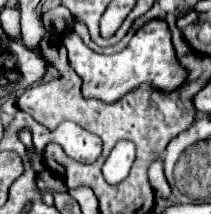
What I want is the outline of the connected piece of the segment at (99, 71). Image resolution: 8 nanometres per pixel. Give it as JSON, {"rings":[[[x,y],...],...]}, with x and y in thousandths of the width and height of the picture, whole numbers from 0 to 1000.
{"rings":[[[725,84],[697,112],[678,112],[621,178],[611,215],[583,243],[536,252],[536,262],[441,243],[431,224],[393,206],[393,187],[346,140],[318,140],[318,159],[289,168],[289,206],[308,206],[318,224],[336,318],[393,364],[403,458],[460,458],[479,477],[555,477],[592,439],[659,411],[668,393],[706,393],[725,421],[773,430],[773,439],[801,439],[886,393],[896,336],[839,280],[839,252],[810,196],[810,150],[782,93]]]}

